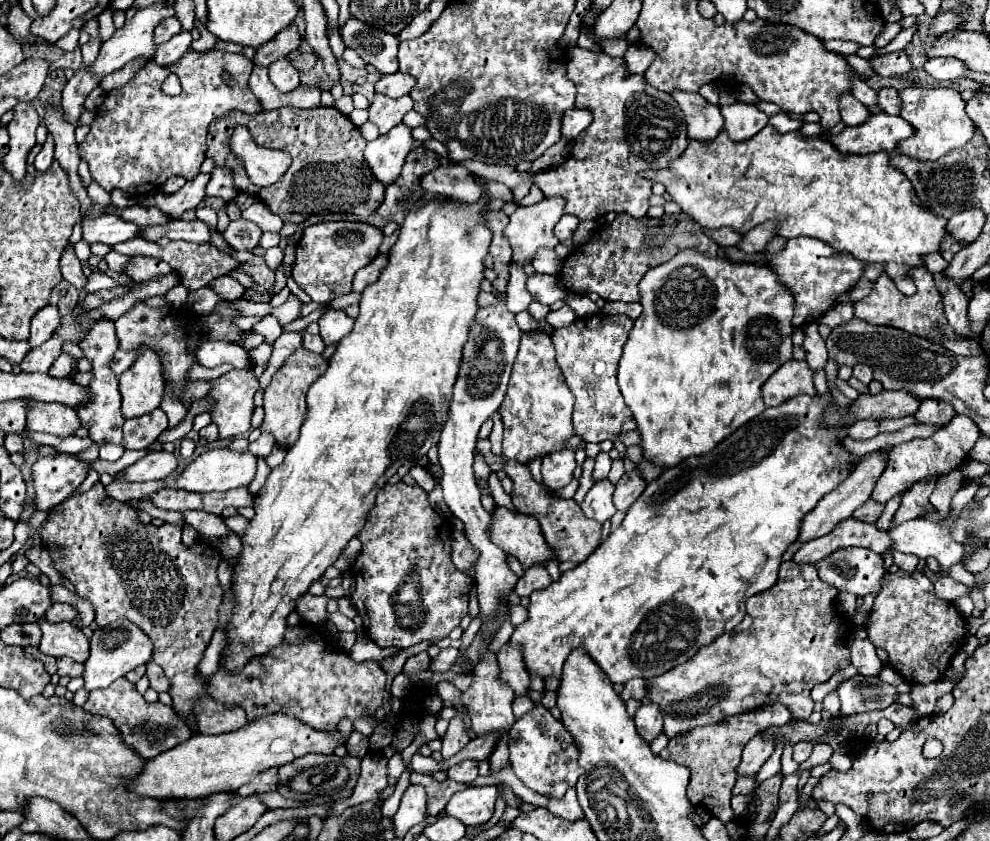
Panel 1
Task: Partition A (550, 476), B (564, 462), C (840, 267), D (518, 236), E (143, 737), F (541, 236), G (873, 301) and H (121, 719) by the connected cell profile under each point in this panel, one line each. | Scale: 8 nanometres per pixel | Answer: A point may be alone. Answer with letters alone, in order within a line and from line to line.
A B
C
D F
E H
G

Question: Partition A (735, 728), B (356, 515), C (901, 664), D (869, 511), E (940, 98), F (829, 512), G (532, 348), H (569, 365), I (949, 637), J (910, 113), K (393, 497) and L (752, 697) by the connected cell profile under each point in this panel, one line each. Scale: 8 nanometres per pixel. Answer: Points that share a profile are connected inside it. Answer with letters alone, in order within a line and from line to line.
A
B
C I
D
E J
F
G
H
K
L

